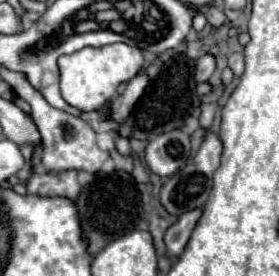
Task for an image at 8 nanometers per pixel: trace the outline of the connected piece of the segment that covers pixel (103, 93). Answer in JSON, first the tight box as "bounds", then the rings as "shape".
{"bounds":[60,43,144,111],"shape":[[[114,43],[114,45],[102,45],[102,47],[84,47],[72,55],[64,55],[60,61],[60,91],[68,105],[80,109],[80,111],[98,111],[110,101],[118,87],[142,69],[144,59],[142,51],[138,47],[126,45],[126,43]]]}

